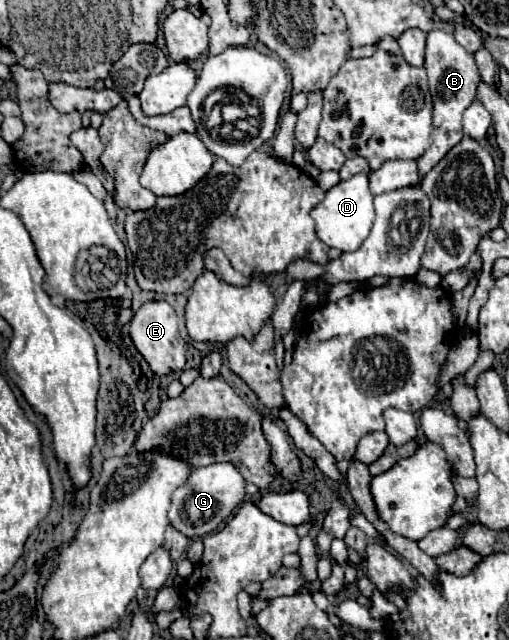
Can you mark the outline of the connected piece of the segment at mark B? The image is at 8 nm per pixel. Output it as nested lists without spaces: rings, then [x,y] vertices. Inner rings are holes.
[[[431,30],[427,34],[425,70],[427,70],[429,90],[433,96],[433,132],[431,132],[431,146],[423,156],[417,158],[419,180],[463,138],[461,114],[475,100],[477,82],[479,82],[479,72],[473,54],[469,54],[461,44],[457,44],[453,34],[447,34],[443,30]]]

